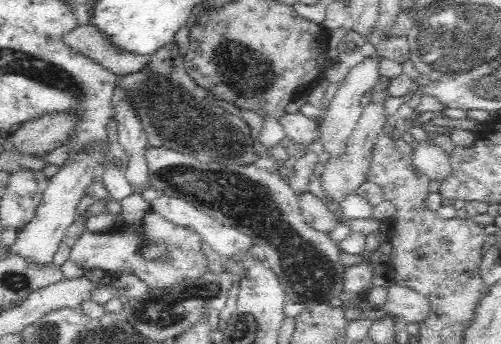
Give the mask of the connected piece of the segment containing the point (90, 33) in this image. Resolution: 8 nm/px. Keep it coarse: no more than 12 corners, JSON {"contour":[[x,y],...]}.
{"contour":[[90,23],[65,32],[69,49],[117,76],[141,71],[148,56],[122,54]]}

